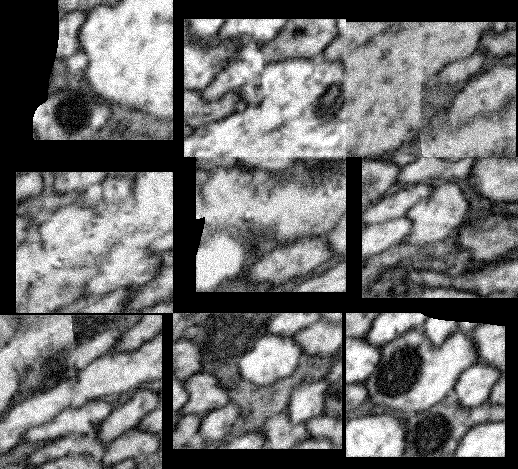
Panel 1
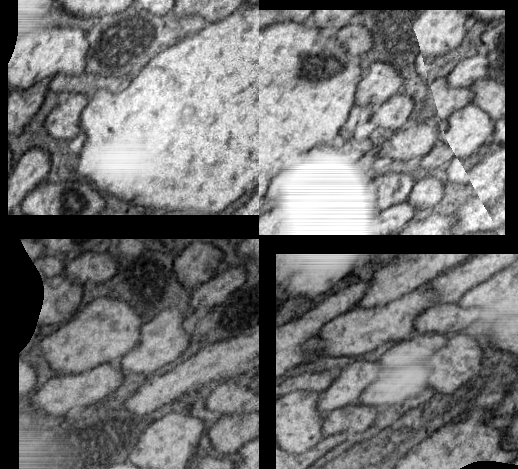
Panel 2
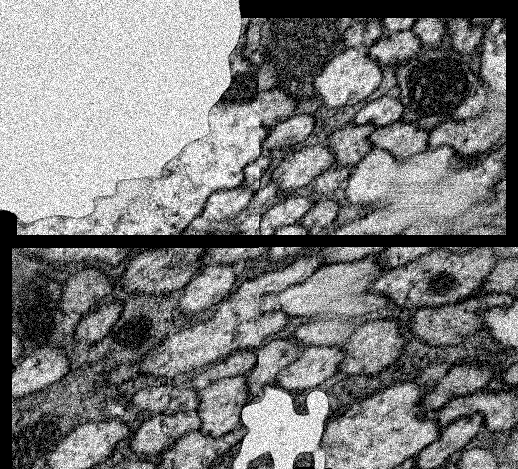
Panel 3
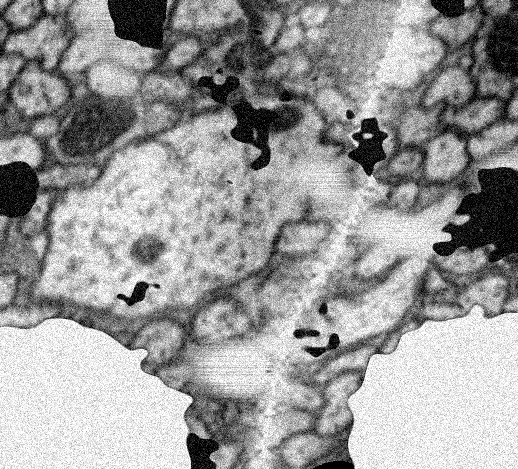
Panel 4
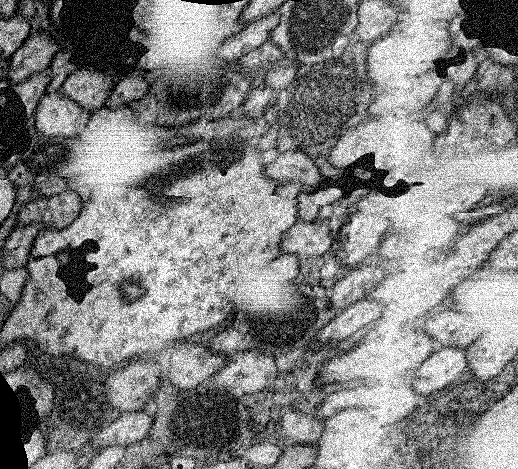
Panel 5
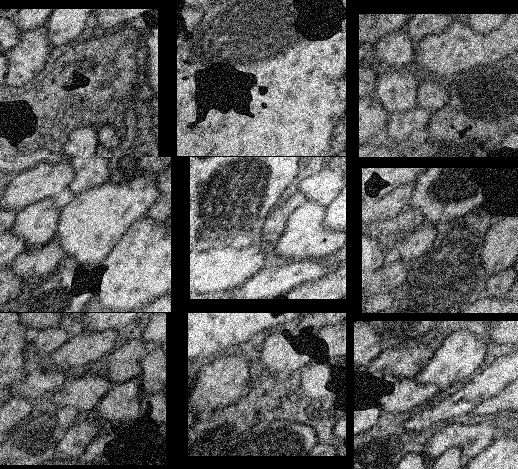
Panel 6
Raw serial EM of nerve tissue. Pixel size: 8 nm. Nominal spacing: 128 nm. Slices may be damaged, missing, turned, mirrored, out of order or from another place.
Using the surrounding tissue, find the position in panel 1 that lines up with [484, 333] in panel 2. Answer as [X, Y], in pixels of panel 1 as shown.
[488, 175]

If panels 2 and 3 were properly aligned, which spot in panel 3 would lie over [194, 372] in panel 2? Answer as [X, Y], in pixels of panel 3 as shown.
[97, 383]

